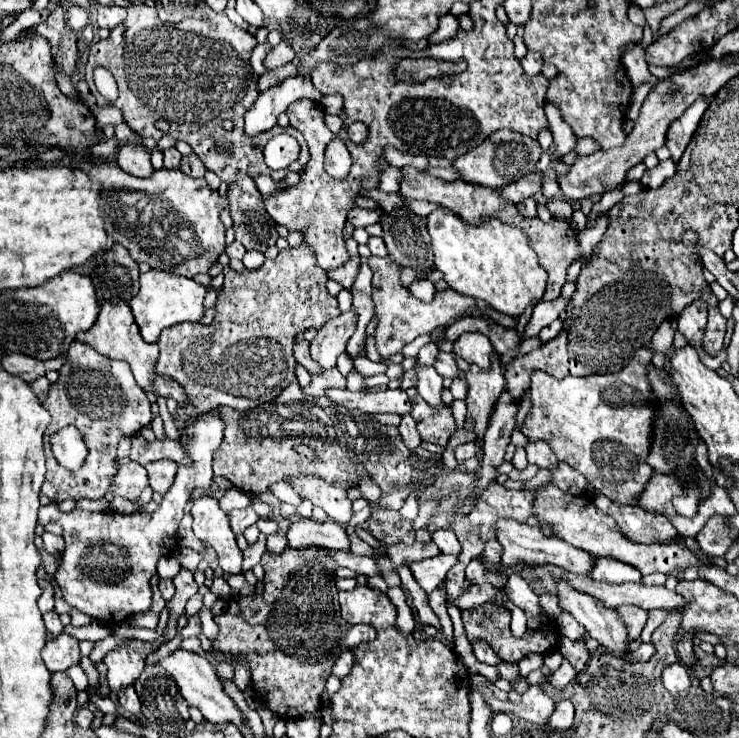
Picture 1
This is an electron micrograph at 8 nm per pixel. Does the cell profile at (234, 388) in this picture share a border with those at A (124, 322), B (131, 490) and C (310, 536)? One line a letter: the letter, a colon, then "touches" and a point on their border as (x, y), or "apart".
A: touches (171, 378)
B: apart
C: apart

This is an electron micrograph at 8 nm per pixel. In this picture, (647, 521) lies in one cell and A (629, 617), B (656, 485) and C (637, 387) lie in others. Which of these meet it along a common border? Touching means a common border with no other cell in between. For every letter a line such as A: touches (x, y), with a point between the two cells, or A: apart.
A: apart
B: touches (663, 514)
C: touches (617, 501)

